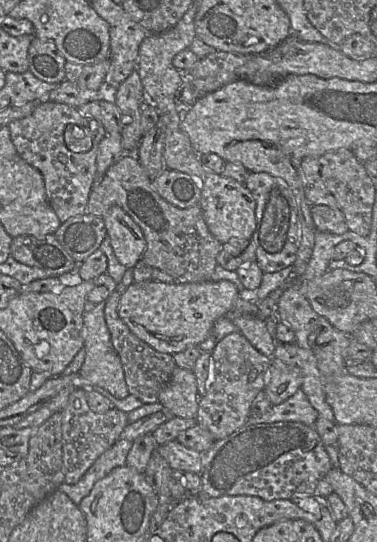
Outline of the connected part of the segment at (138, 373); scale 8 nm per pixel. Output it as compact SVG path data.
M117 290L110 294L105 300L104 315L113 347L122 363L128 391L142 401L143 404L157 403L159 393L170 381L172 373L177 367L176 363L171 354L156 351L130 331L118 314L120 297L121 295Z

